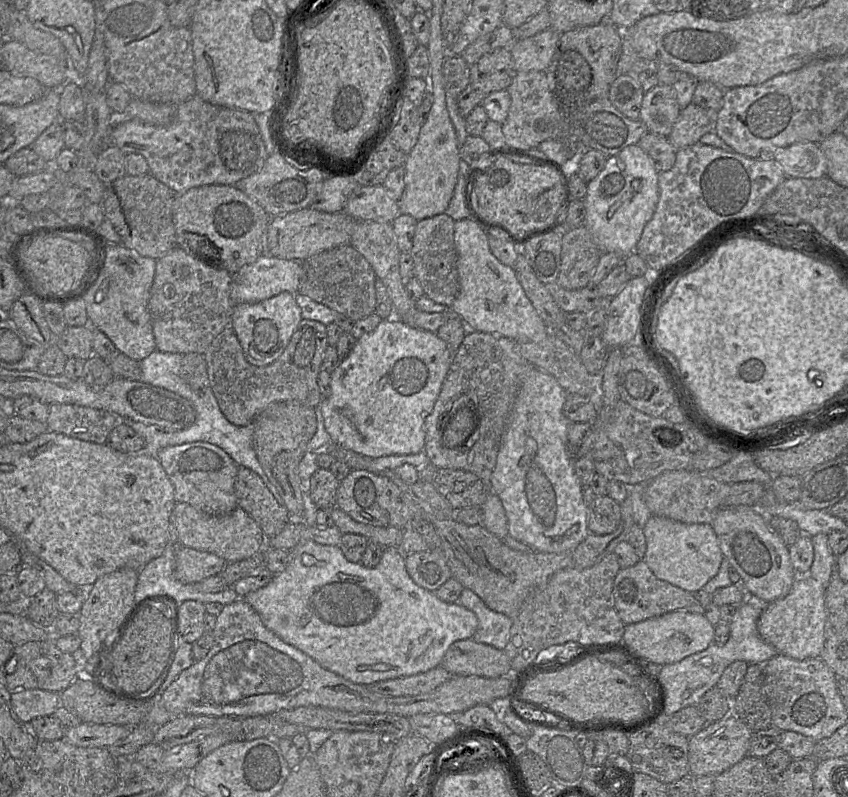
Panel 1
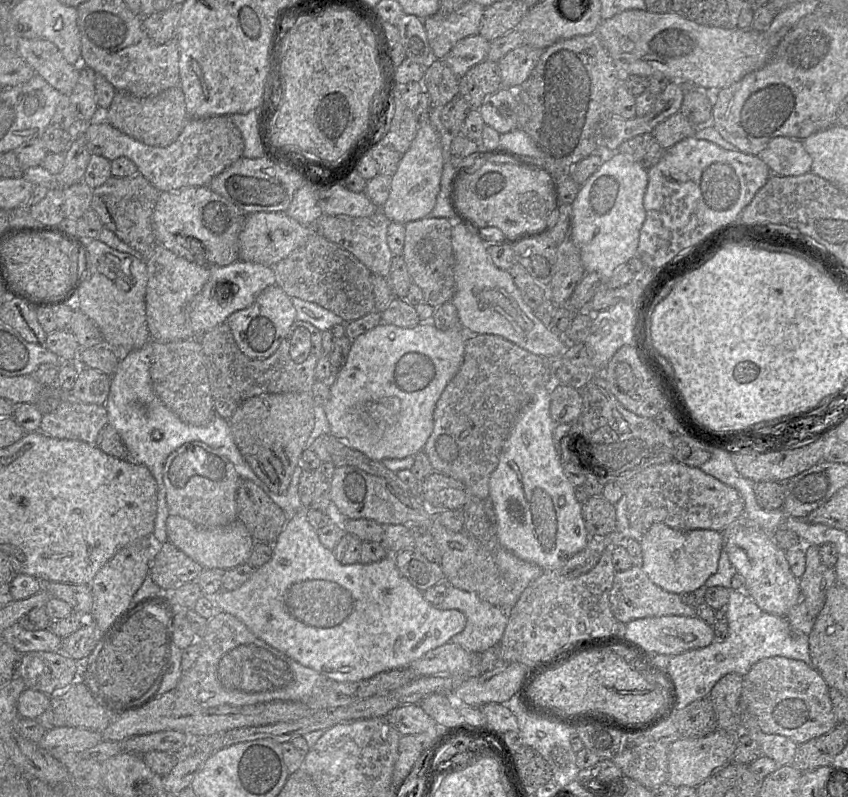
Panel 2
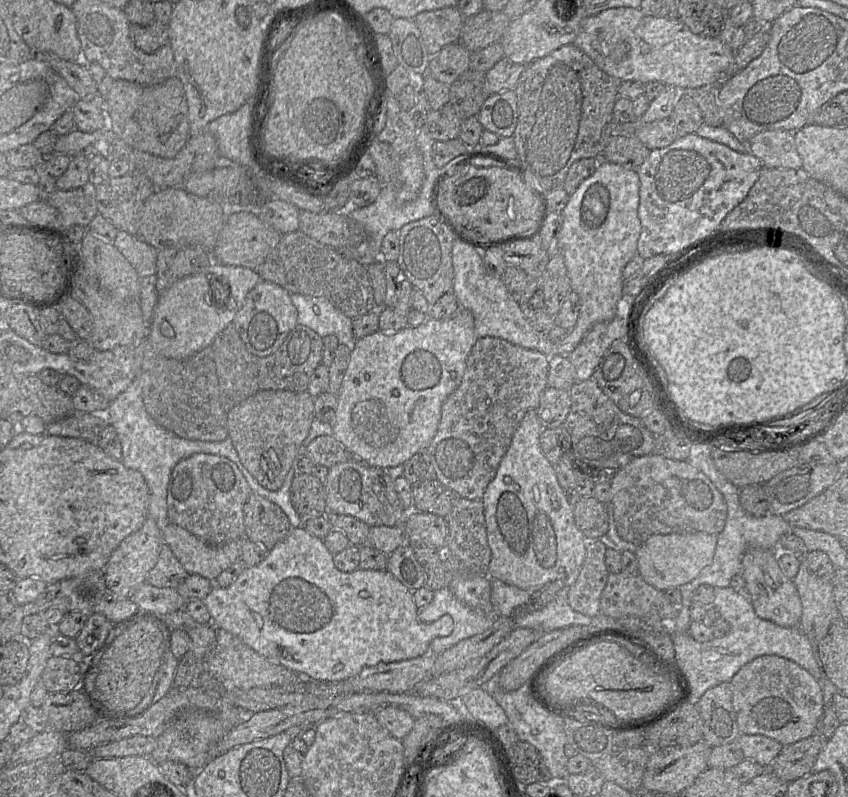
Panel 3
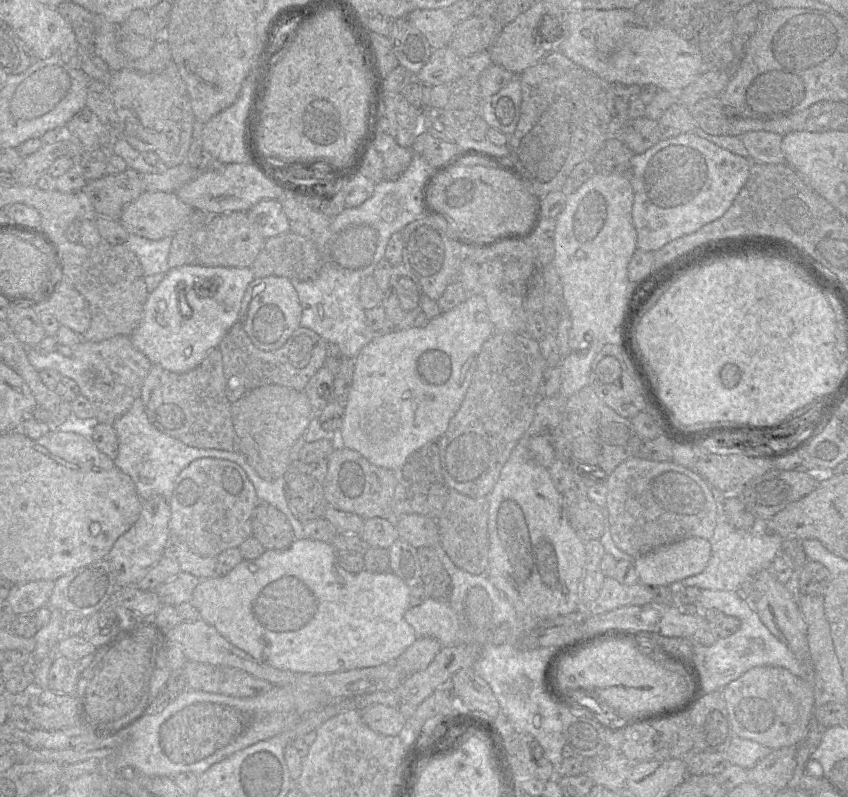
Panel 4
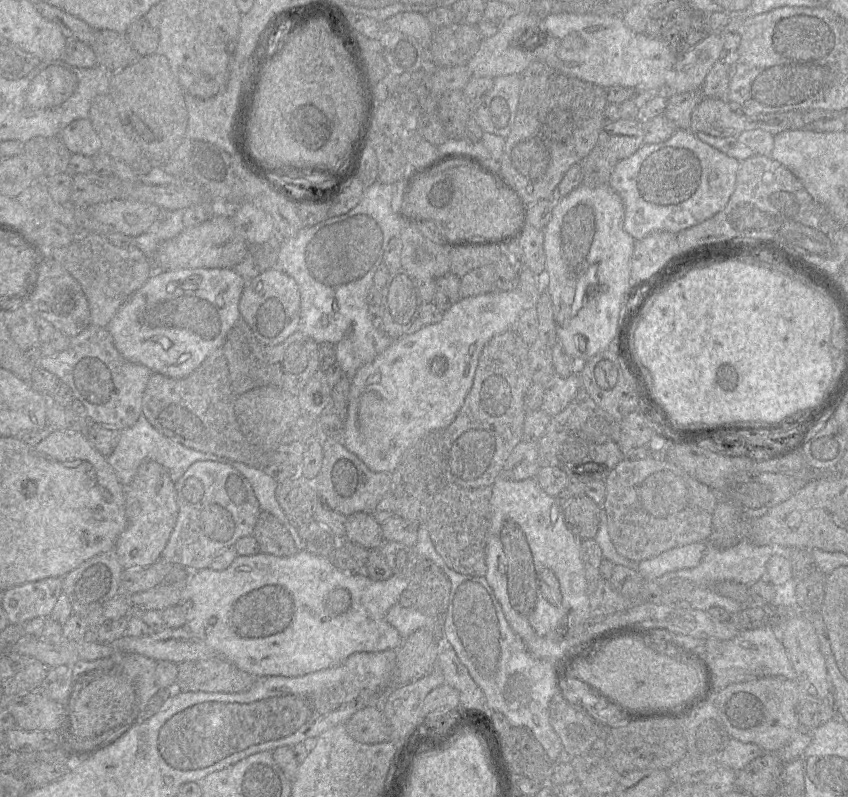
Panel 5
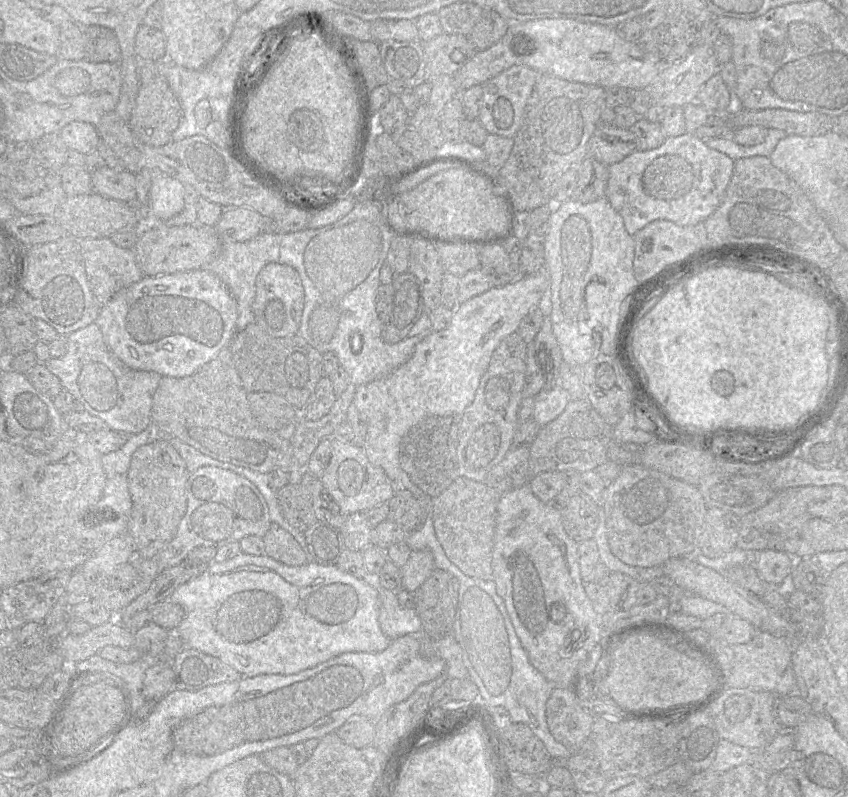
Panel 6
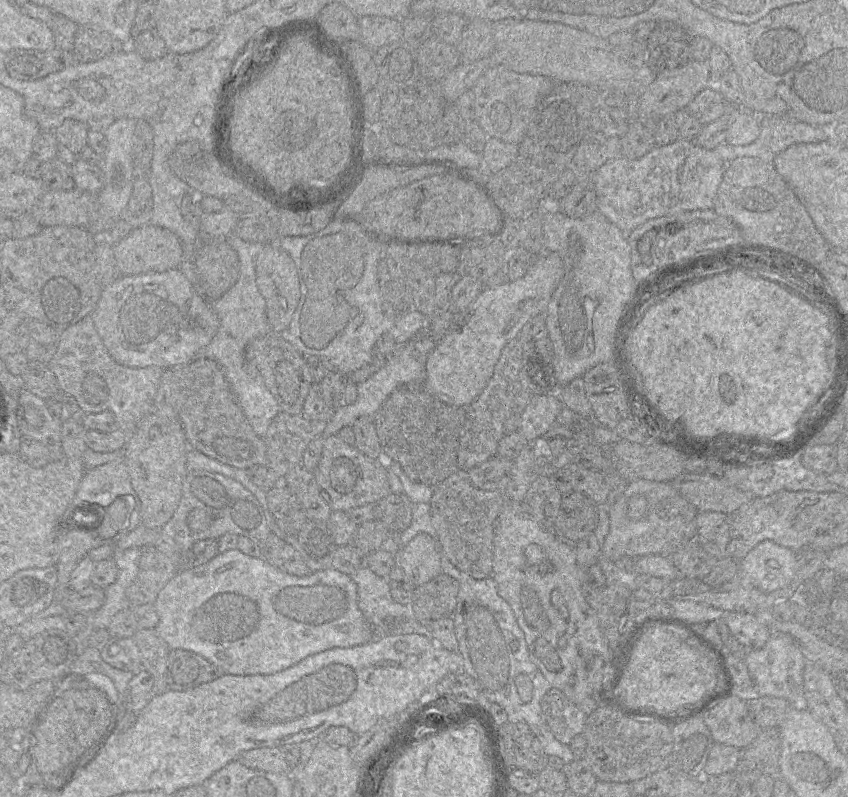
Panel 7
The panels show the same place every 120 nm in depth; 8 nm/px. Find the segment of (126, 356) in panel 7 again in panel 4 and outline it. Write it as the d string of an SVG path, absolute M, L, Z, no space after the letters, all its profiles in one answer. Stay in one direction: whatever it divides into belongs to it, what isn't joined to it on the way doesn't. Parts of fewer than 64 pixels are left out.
M189 263L169 268L156 289L148 294L142 320L129 336L132 345L152 365L158 365L167 371L181 374L196 368L211 350L218 348L224 336L237 322L244 293L254 278L250 267L204 266Z

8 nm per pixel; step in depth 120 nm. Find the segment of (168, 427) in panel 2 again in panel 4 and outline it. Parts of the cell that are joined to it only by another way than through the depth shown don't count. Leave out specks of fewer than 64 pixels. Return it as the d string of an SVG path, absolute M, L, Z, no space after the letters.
M141 398L136 399L129 411L114 421L112 425L118 439L118 455L113 462L120 471L133 480L142 501L161 496L169 503L177 476L194 460L200 458L229 460L240 466L246 473L260 501L275 506L286 516L293 528L295 538L304 538L303 524L294 517L285 499L285 476L273 481L264 480L249 465L242 453L190 447L162 433L149 422Z

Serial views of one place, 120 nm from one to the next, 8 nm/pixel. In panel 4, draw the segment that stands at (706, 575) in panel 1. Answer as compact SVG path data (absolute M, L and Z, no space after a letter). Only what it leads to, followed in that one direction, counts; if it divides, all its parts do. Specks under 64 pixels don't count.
M691 537L661 546L635 559L634 567L639 583L647 587L669 586L689 576L701 573L707 566L711 555L711 543L701 537Z

